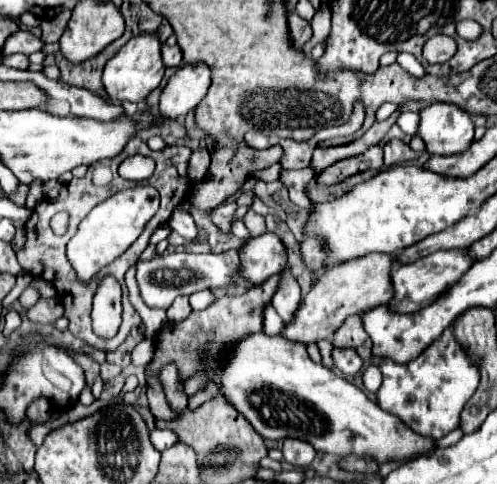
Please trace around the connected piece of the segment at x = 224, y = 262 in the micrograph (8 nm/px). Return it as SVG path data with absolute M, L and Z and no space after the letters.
M230 249L224 253L206 253L206 255L194 255L194 253L172 253L164 255L160 259L142 261L136 271L136 279L140 285L142 299L148 307L156 309L168 309L172 301L178 295L192 295L202 289L222 289L232 283L232 277L242 271L238 249Z

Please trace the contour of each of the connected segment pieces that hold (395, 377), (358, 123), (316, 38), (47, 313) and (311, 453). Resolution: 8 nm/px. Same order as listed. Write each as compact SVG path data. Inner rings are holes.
M446 329L440 339L430 343L430 347L426 347L426 351L410 363L380 359L378 367L382 371L382 385L376 393L378 405L384 411L398 415L420 435L434 439L442 439L460 425L460 413L480 383L478 363L466 355L452 329Z
M354 103L354 109L352 109L352 115L350 115L348 123L340 127L340 135L356 133L362 127L362 123L364 123L364 107L362 107L362 103Z
M330 9L318 11L318 13L314 15L314 19L312 19L312 31L314 31L312 39L310 39L306 45L300 47L306 55L310 55L310 51L312 51L320 41L324 41L324 39L328 37L328 33L330 33Z
M42 299L30 311L26 311L26 315L34 323L54 325L54 321L64 315L64 309L62 309L62 303L58 299Z
M284 439L282 453L288 463L298 465L298 467L308 467L312 463L312 459L316 457L314 447L310 447L310 443L306 443L302 439Z

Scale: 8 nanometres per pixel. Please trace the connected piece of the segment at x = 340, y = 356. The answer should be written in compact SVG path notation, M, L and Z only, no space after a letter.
M332 349L336 369L344 375L356 375L362 371L363 361L354 349Z

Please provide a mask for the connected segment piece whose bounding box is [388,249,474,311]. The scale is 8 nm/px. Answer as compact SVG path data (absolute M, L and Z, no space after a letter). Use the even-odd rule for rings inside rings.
M448 249L448 251L436 251L432 255L426 255L414 263L406 263L392 271L392 283L394 283L394 299L388 303L396 311L418 311L418 307L426 307L426 303L432 303L446 287L452 287L458 283L458 279L474 265L474 259L468 255L468 251L462 249Z

